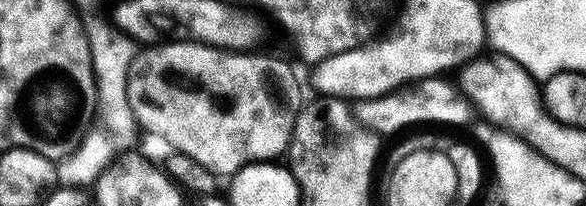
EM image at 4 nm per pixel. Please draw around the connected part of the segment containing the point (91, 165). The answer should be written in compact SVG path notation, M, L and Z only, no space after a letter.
M93 17L87 21L87 32L97 79L99 125L101 121L105 133L89 132L80 148L57 165L57 185L76 189L96 186L101 172L121 154L130 152L136 146L133 144L137 141L137 133L139 134L137 120L127 99L127 75L139 52L138 42L133 41L128 34L122 33L112 20L104 21L101 17Z

